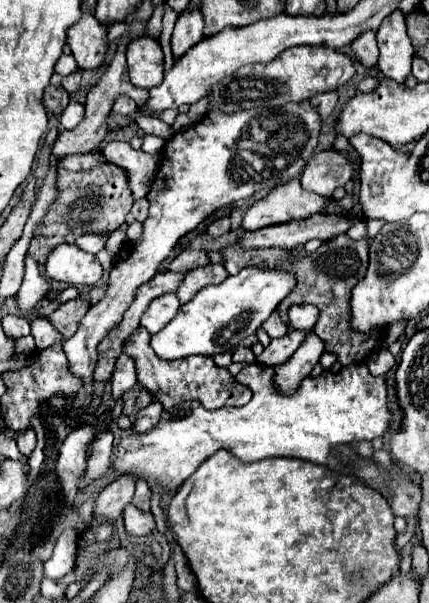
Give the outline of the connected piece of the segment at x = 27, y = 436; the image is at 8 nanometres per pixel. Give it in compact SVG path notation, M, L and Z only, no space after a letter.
M33 430L21 432L19 438L17 438L17 448L19 448L19 452L23 456L29 456L33 452L33 448L35 448L35 432Z

